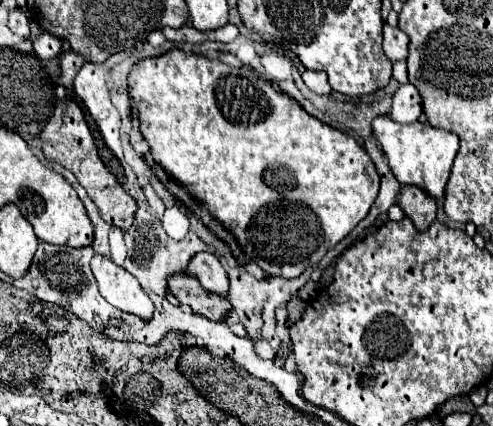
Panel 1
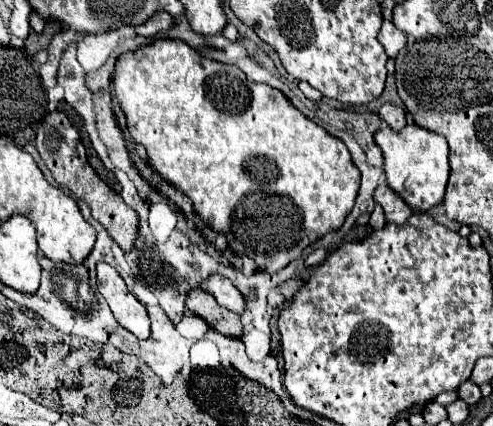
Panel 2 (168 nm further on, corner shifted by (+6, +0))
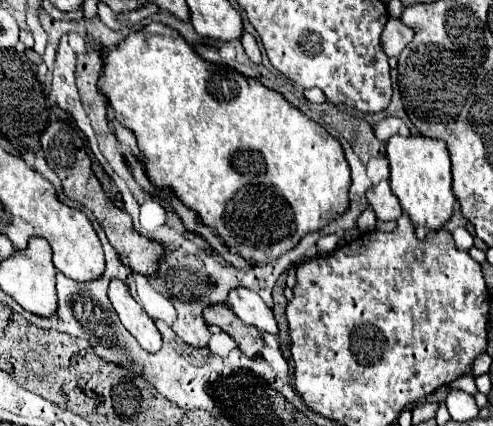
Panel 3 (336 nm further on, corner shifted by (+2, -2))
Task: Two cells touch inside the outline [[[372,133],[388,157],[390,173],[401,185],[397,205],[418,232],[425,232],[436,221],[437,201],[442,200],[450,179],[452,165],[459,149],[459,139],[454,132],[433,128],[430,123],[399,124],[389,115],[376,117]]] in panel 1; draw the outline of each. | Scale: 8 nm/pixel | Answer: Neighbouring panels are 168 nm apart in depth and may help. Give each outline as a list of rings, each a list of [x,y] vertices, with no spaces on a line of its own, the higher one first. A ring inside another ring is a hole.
[[[389,115],[376,117],[372,122],[372,133],[380,142],[384,155],[388,157],[390,173],[400,185],[412,185],[422,189],[427,196],[436,201],[443,199],[450,179],[452,165],[459,149],[459,139],[454,132],[433,128],[430,123],[414,122],[399,124]]]
[[[401,185],[397,205],[418,232],[425,232],[436,221],[436,199],[427,196],[422,189],[412,185]]]

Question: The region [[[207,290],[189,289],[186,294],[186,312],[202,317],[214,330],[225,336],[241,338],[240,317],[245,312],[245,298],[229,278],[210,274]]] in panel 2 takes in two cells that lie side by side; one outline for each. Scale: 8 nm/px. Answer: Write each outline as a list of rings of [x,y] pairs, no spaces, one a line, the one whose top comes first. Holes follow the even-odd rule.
[[[210,274],[207,280],[207,291],[216,299],[219,306],[242,315],[245,312],[245,298],[229,278],[220,274]]]
[[[200,287],[189,289],[185,300],[186,312],[202,317],[214,330],[225,336],[241,338],[243,335],[241,315],[219,306],[209,291]]]

